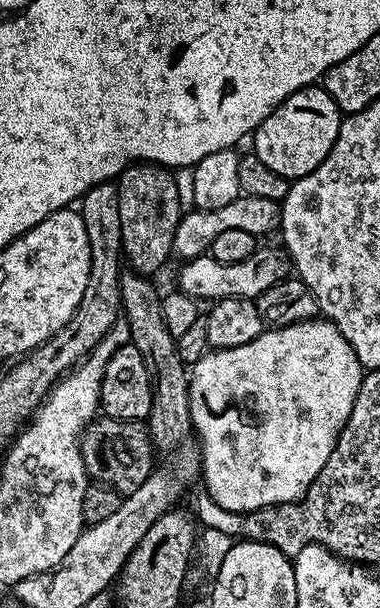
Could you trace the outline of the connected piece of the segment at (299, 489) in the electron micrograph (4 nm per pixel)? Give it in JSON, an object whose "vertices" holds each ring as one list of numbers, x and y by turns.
{"vertices":[[318,316,311,318,309,322,263,329,262,334,256,336,256,340,248,340,248,344,240,348,210,350,206,353,199,362,194,363,190,374,190,425,196,438,197,434,199,438,200,478,203,483,206,481,205,493,210,494,212,500,220,504,220,508,228,508,243,516,251,510,263,510,265,506,282,506,286,502,297,502,305,496,312,480,320,476,320,468,328,464,328,456,332,456,340,432,348,424,348,416,352,416,352,404,356,404,363,373,356,352,352,352,352,344,344,340,344,336,332,323]]}

